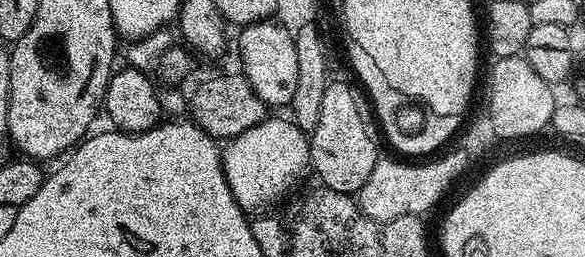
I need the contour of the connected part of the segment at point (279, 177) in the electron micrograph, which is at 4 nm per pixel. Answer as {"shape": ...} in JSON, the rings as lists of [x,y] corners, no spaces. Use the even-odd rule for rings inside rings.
{"shape":[[[266,116],[264,121],[243,130],[237,137],[228,138],[221,155],[221,166],[227,179],[227,187],[231,187],[231,195],[244,209],[246,214],[257,215],[262,211],[269,211],[272,205],[277,205],[311,169],[309,159],[309,138],[306,130],[299,128],[288,116],[273,117]]]}

